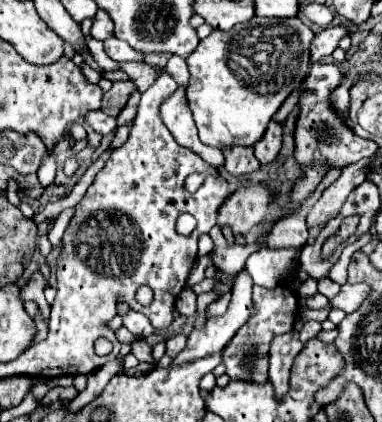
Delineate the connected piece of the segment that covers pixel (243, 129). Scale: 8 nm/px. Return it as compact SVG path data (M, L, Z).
M300 17L288 19L250 19L244 25L236 25L232 31L214 29L206 39L200 41L196 51L186 59L190 69L190 83L186 89L188 103L198 127L198 137L204 145L254 145L272 115L280 109L284 99L302 85L310 67L310 45L316 33L300 21Z

